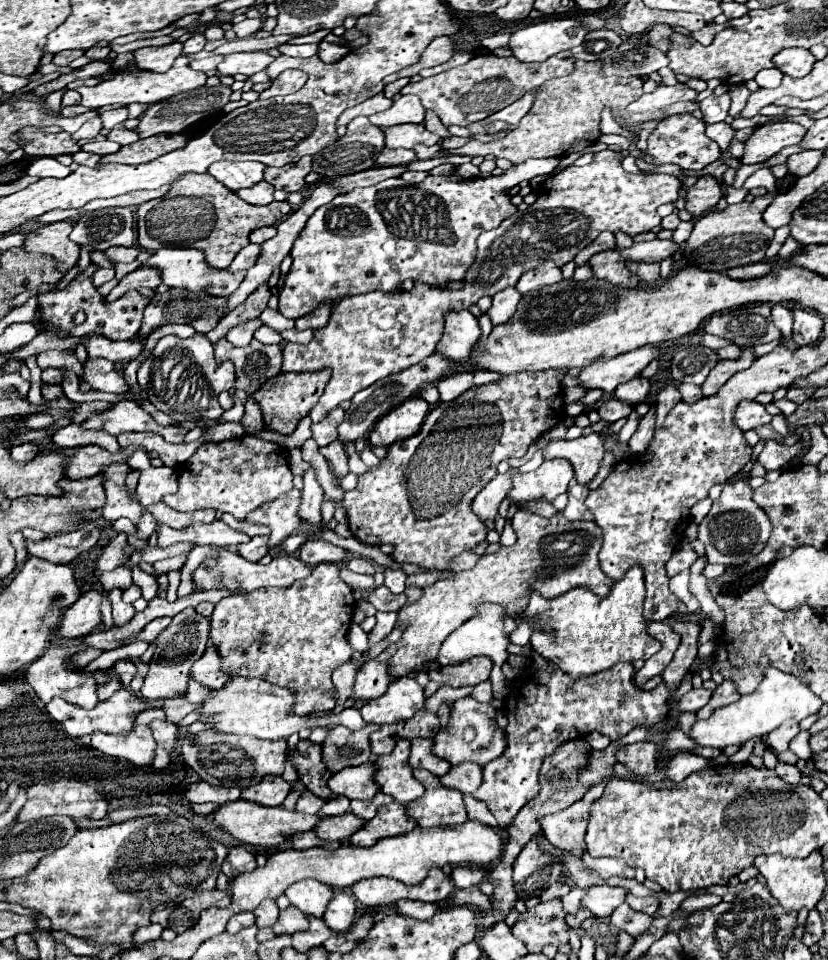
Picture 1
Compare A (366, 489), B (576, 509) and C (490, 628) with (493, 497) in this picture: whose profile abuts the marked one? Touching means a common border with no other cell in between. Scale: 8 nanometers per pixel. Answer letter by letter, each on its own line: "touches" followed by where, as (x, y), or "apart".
A: touches (472, 502)
B: apart
C: apart

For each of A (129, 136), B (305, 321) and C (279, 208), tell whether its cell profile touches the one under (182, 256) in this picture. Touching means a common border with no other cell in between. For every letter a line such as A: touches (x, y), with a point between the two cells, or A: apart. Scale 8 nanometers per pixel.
A: apart
B: apart
C: touches (193, 248)

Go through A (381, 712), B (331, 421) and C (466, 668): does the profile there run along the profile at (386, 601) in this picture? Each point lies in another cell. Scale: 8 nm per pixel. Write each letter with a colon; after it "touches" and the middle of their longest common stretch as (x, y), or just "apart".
A: apart
B: apart
C: apart

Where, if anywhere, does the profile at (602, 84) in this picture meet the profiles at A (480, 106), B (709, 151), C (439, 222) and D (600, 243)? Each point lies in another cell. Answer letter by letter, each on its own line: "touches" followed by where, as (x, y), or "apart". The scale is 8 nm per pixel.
A: touches (560, 76)
B: touches (675, 113)
C: touches (537, 158)
D: apart

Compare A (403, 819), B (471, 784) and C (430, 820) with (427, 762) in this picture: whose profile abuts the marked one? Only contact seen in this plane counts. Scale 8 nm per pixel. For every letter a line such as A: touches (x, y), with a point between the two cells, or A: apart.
A: apart
B: touches (446, 772)
C: touches (428, 771)

